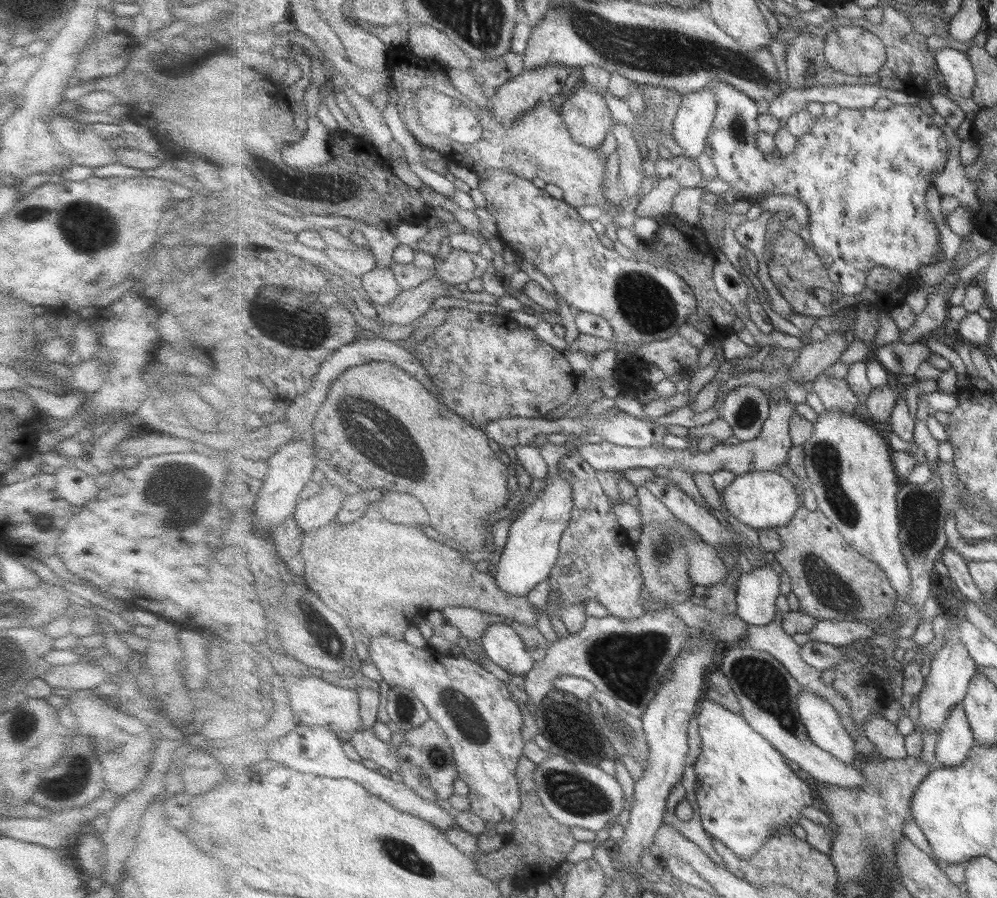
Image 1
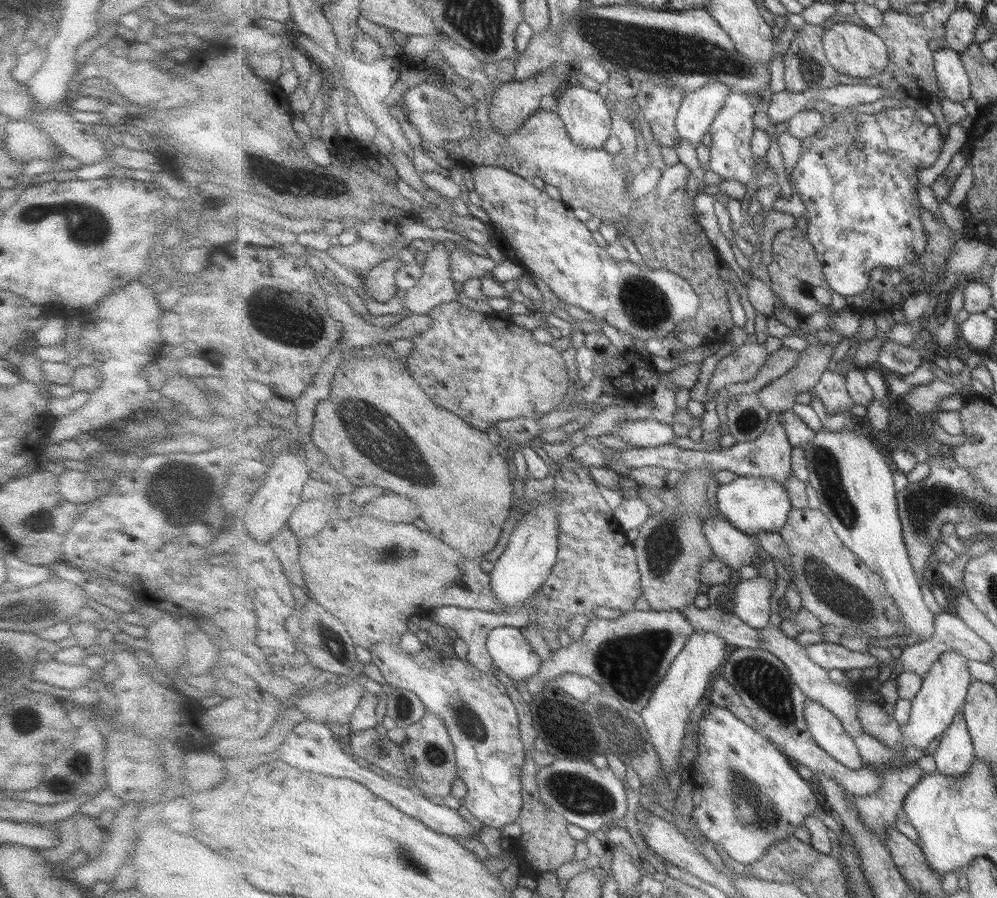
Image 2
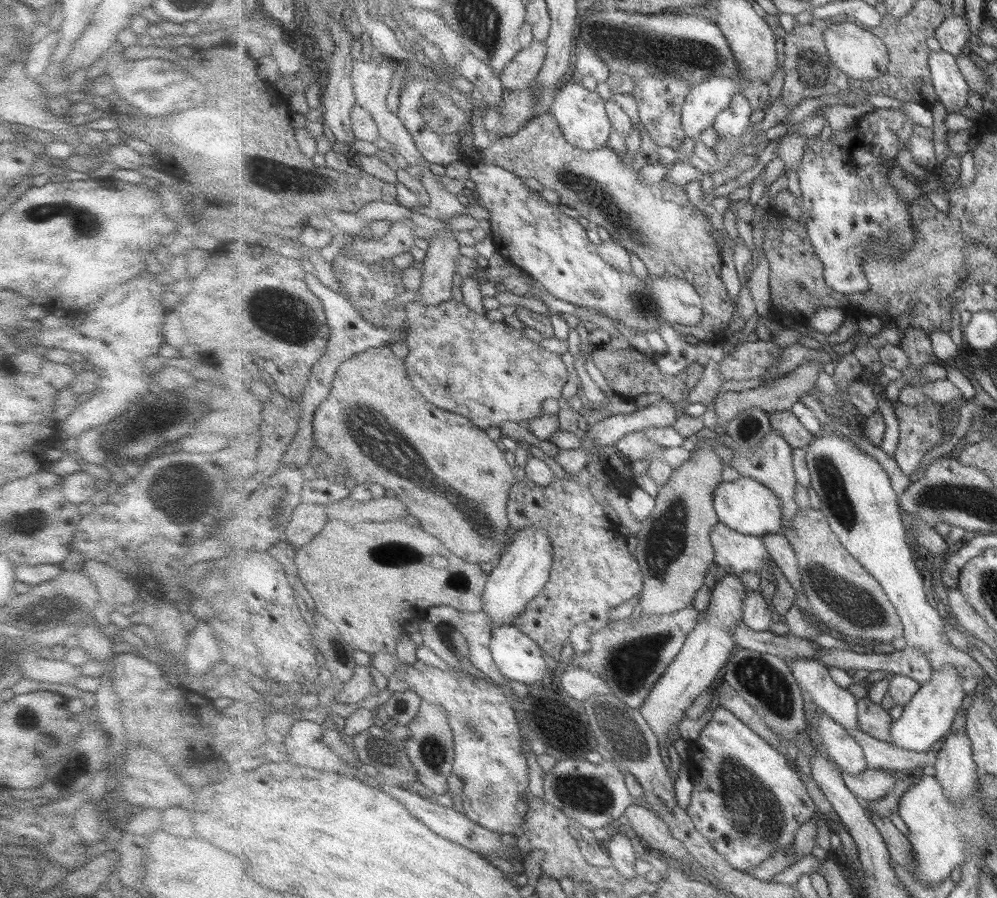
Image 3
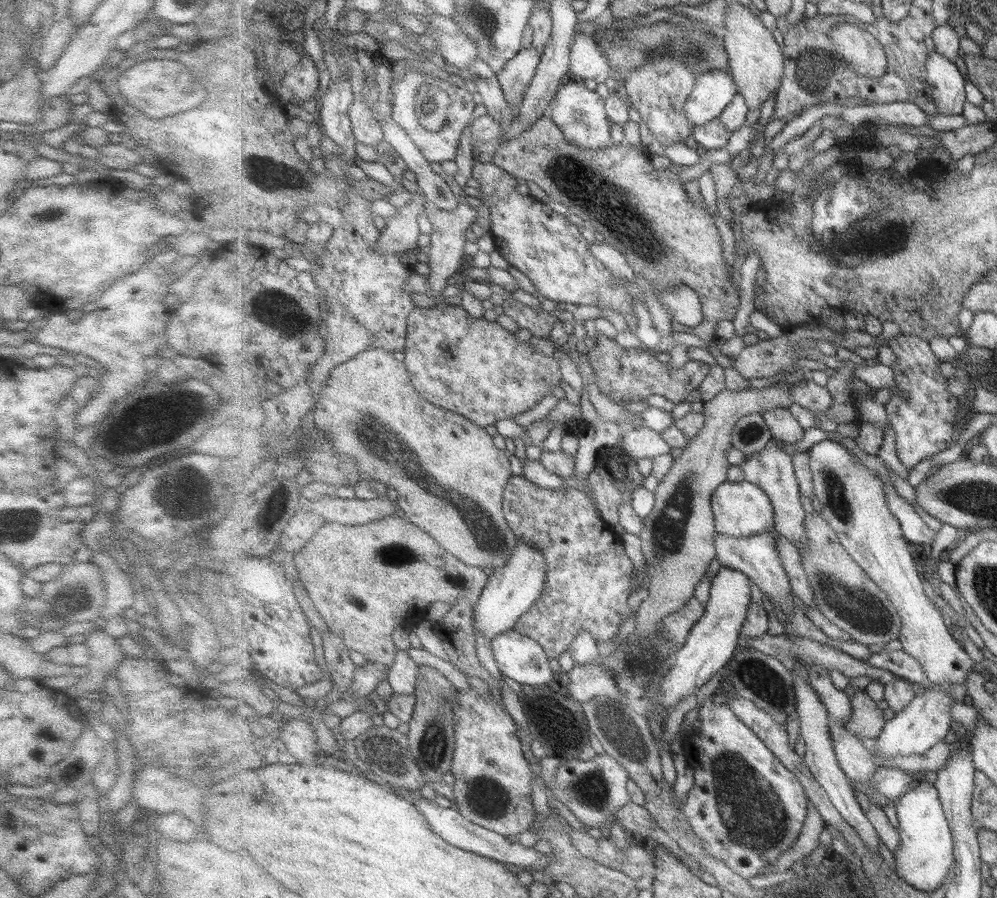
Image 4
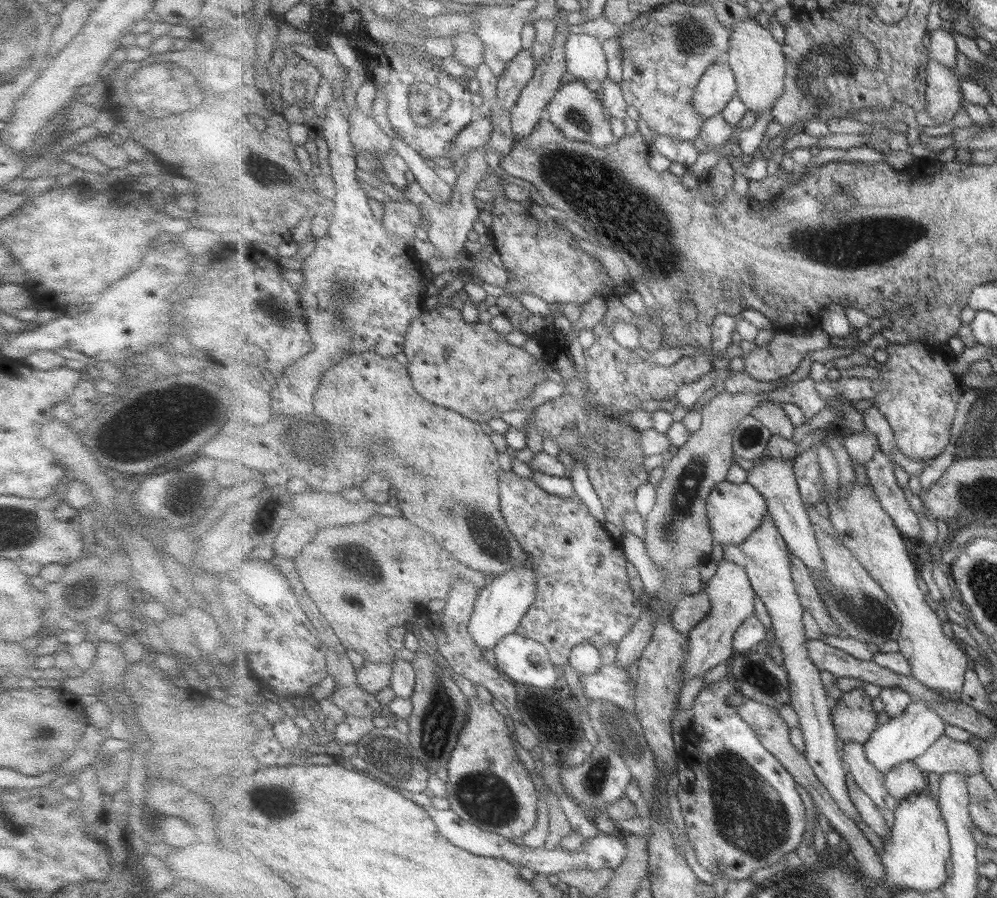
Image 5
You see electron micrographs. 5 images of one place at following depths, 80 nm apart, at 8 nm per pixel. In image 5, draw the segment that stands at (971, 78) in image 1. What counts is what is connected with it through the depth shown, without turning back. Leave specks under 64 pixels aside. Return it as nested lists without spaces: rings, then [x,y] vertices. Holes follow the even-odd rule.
[[[933,59],[928,62],[928,108],[925,112],[940,125],[951,123],[955,114],[959,114],[961,102],[964,102],[962,81],[952,68]]]

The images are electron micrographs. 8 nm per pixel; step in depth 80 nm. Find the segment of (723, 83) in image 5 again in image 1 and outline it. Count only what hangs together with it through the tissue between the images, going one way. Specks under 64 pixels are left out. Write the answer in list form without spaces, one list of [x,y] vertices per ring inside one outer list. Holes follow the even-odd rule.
[[[710,85],[686,95],[678,108],[672,135],[690,159],[706,152],[708,134],[716,118],[719,100],[715,88]]]

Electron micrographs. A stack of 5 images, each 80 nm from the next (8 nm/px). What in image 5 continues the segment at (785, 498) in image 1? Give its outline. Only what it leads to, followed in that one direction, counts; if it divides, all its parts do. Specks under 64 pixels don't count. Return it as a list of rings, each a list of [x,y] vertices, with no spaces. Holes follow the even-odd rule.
[[[725,481],[717,484],[711,491],[707,514],[713,538],[719,545],[740,545],[763,524],[768,514],[768,502],[752,484],[733,484]]]

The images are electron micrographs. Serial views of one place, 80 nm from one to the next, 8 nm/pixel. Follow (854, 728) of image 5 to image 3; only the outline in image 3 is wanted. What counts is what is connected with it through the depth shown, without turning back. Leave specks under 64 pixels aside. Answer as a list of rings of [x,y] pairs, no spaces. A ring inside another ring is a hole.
[[[866,697],[858,700],[859,726],[863,732],[876,737],[882,742],[891,743],[891,728],[893,718],[888,710],[883,710],[880,704],[875,704]]]

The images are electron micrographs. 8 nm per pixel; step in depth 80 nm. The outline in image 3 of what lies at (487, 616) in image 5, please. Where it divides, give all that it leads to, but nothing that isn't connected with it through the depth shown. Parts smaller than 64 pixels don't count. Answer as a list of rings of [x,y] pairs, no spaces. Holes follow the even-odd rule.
[[[533,526],[527,527],[522,531],[516,531],[513,536],[513,542],[508,546],[507,551],[501,556],[498,565],[492,569],[488,575],[488,581],[484,592],[484,607],[482,608],[496,624],[495,627],[501,625],[511,625],[515,617],[523,613],[528,604],[544,590],[550,576],[552,575],[552,566],[554,563],[554,548],[550,534],[547,529]]]

